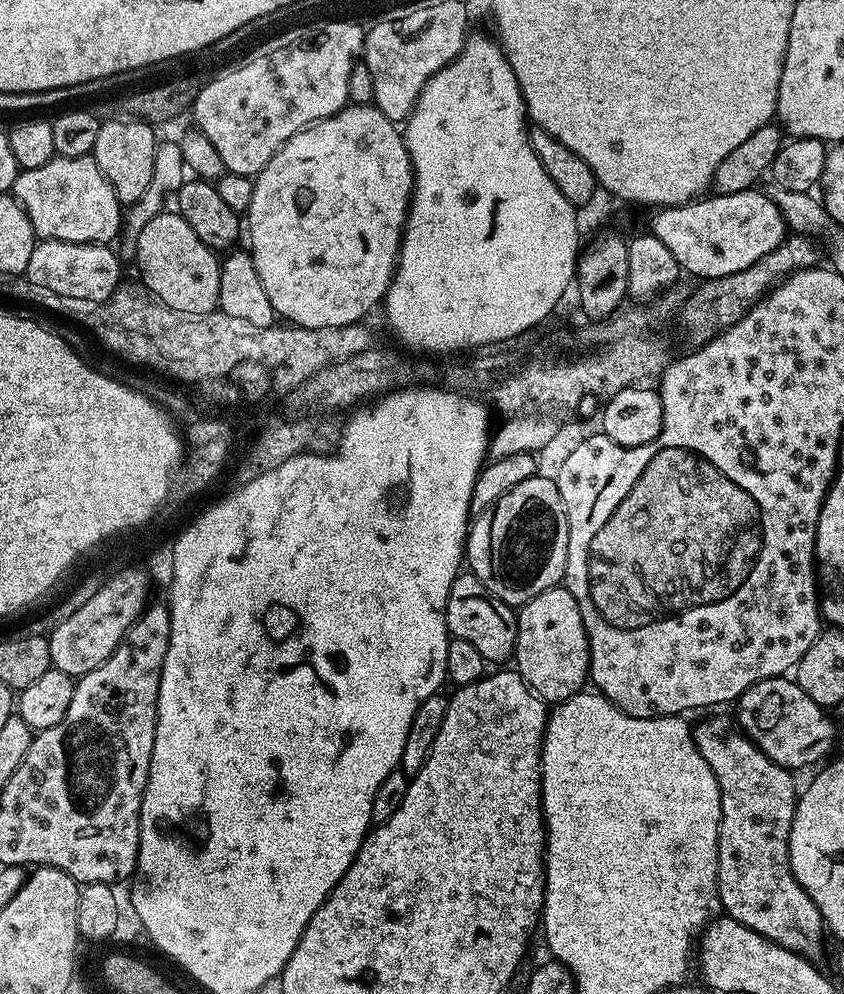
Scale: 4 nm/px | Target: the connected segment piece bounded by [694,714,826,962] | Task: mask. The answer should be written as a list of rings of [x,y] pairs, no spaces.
[[[708,714],[700,725],[695,725],[696,745],[706,758],[706,766],[714,770],[714,778],[720,787],[720,837],[718,838],[718,870],[716,885],[721,909],[732,919],[742,922],[750,930],[762,934],[786,950],[797,952],[813,962],[819,961],[824,952],[826,929],[824,919],[810,894],[797,882],[790,866],[788,839],[796,813],[798,784],[789,769],[775,764],[770,757],[741,730],[731,715]]]

